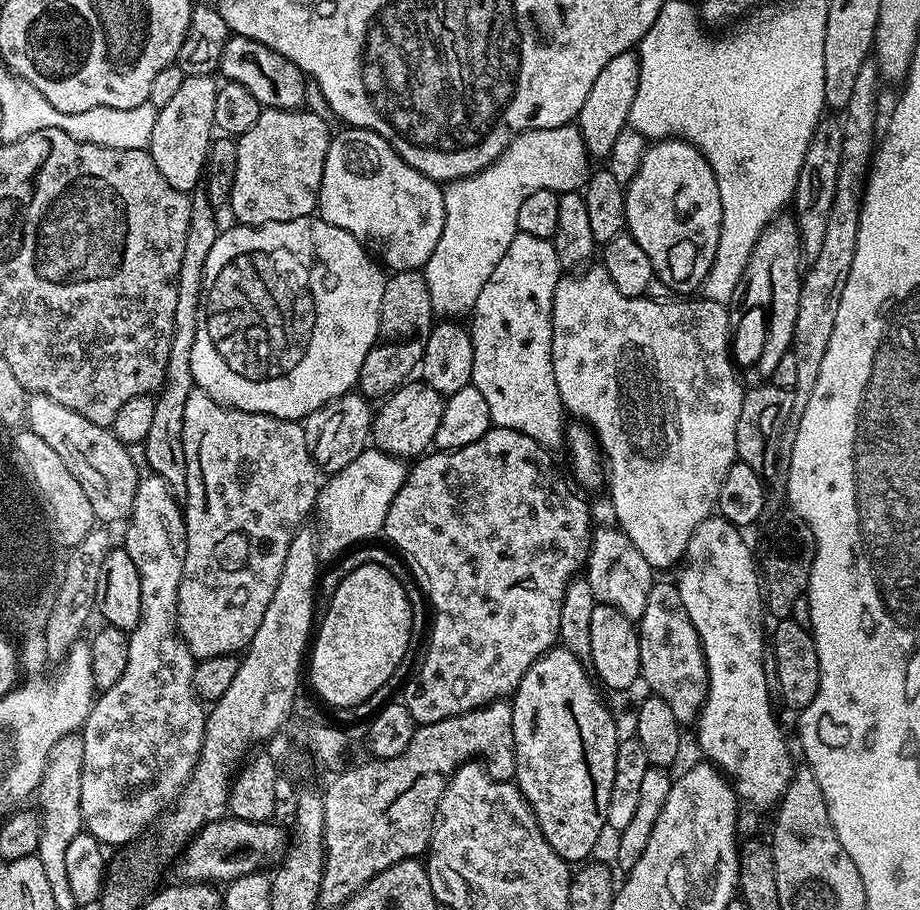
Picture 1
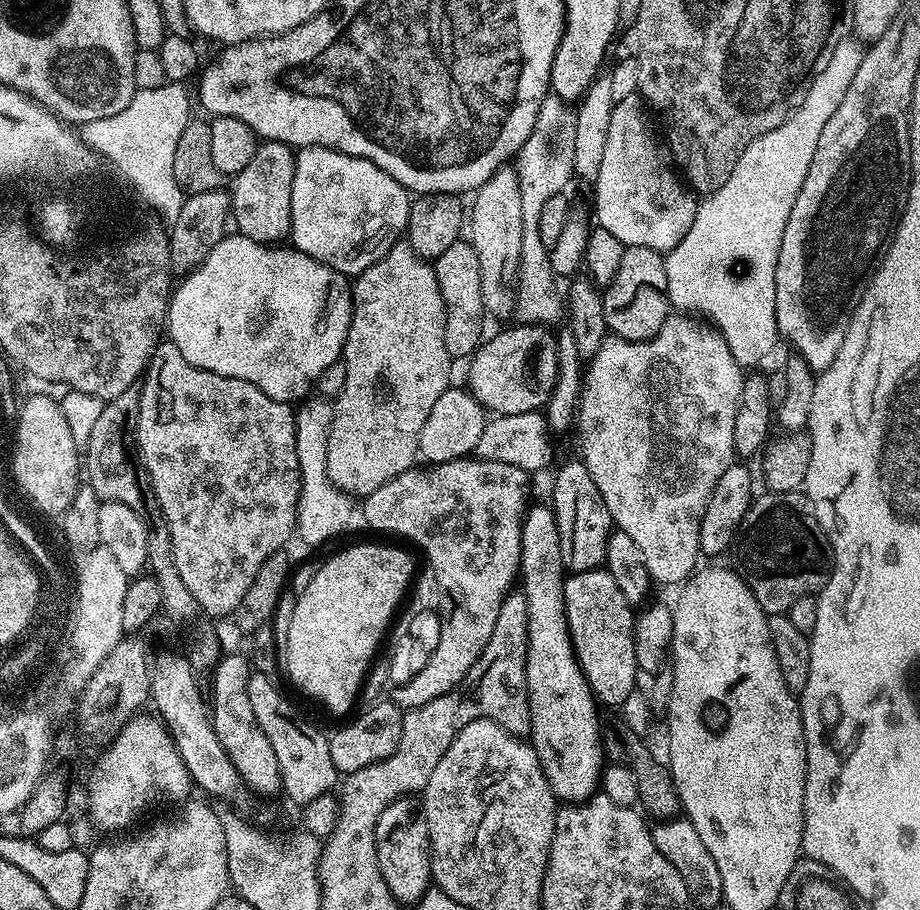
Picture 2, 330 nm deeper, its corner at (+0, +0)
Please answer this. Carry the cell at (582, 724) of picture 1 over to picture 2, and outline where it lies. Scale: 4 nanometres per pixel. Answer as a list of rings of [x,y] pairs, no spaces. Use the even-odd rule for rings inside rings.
[[[529,503],[524,510],[522,522],[522,550],[520,551],[519,591],[528,603],[528,653],[526,654],[526,682],[532,730],[530,743],[536,751],[538,762],[548,779],[557,801],[578,804],[597,791],[600,774],[606,764],[604,749],[600,742],[601,721],[596,720],[598,701],[580,669],[578,658],[570,638],[564,605],[564,578],[566,569],[562,562],[560,531],[556,521],[556,510],[551,503]]]

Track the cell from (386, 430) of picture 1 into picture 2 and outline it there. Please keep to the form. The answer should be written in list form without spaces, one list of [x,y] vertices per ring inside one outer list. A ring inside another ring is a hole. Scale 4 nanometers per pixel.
[[[523,322],[513,325],[513,328],[502,329],[497,336],[489,335],[472,353],[472,365],[468,368],[467,391],[485,410],[497,416],[541,411],[554,390],[558,370],[553,329],[543,324]]]

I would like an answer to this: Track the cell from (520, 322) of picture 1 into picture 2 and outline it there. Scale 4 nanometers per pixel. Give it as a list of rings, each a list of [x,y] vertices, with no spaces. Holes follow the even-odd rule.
[[[555,94],[544,97],[542,106],[536,115],[534,130],[530,138],[520,147],[514,157],[514,167],[518,174],[518,186],[522,192],[522,258],[520,259],[520,277],[516,283],[516,310],[517,321],[525,324],[555,325],[555,320],[562,316],[562,296],[556,293],[557,277],[552,274],[552,267],[548,261],[549,248],[542,246],[542,238],[538,235],[538,218],[542,214],[542,205],[546,198],[564,192],[567,189],[568,179],[573,179],[572,170],[574,160],[574,112],[565,101]]]

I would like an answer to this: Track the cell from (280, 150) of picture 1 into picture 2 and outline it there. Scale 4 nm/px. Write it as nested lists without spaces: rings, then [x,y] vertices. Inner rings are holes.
[[[266,140],[257,143],[254,158],[240,171],[230,184],[231,219],[236,222],[235,231],[259,244],[279,245],[289,239],[292,231],[292,211],[290,194],[294,190],[294,170],[296,169],[296,152],[289,144]]]

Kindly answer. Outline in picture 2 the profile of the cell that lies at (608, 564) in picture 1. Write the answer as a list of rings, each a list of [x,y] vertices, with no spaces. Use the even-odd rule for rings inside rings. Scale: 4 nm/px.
[[[583,461],[568,462],[559,468],[552,484],[552,496],[561,533],[560,545],[565,569],[574,573],[601,567],[606,558],[608,535],[613,532],[614,525],[610,510],[606,510],[606,502],[602,502],[602,494],[598,494],[598,486]]]

